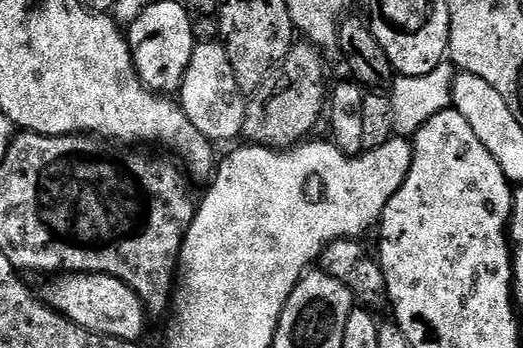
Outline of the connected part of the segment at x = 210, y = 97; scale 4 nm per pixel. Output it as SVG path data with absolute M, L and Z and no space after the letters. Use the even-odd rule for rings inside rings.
M199 42L193 50L193 58L185 70L183 86L177 93L183 113L212 142L239 140L243 134L243 123L247 117L247 100L239 90L239 83L233 74L229 54L219 42Z

